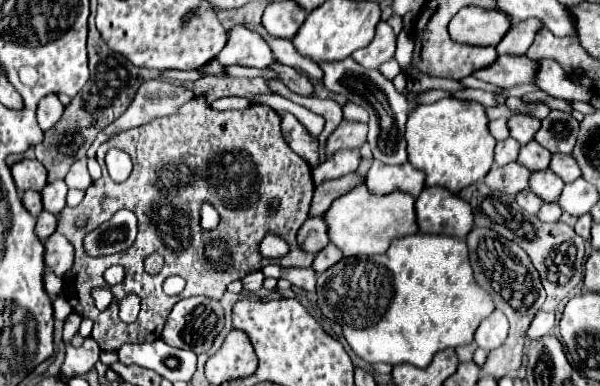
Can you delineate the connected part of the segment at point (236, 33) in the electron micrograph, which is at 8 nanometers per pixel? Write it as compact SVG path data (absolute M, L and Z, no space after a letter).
M235 25L229 31L227 45L217 55L221 65L243 65L243 67L271 67L277 59L271 53L269 45L255 31L245 29L243 25Z

